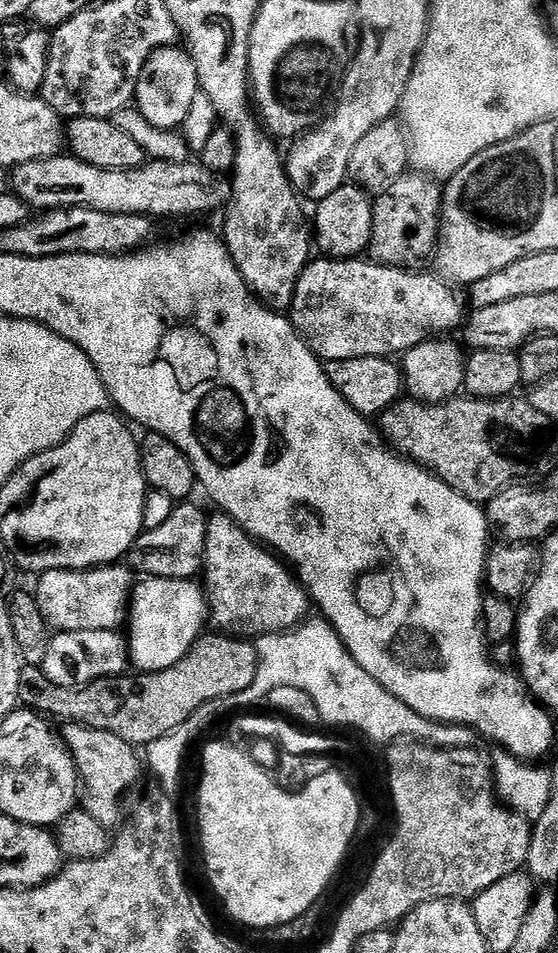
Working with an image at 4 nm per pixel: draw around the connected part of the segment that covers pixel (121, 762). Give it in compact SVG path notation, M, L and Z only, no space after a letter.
M71 722L63 725L62 741L73 758L82 785L82 808L95 818L102 827L115 829L125 819L124 799L136 784L142 772L142 760L136 757L137 749L127 744L118 734L106 730L94 730L85 724Z

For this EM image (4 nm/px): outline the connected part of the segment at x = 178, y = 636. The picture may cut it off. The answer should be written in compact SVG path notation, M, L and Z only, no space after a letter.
M144 578L133 587L130 593L130 607L126 612L126 652L137 664L140 672L157 672L174 666L187 652L195 646L206 628L209 619L208 602L206 593L195 579L191 580L157 580Z

